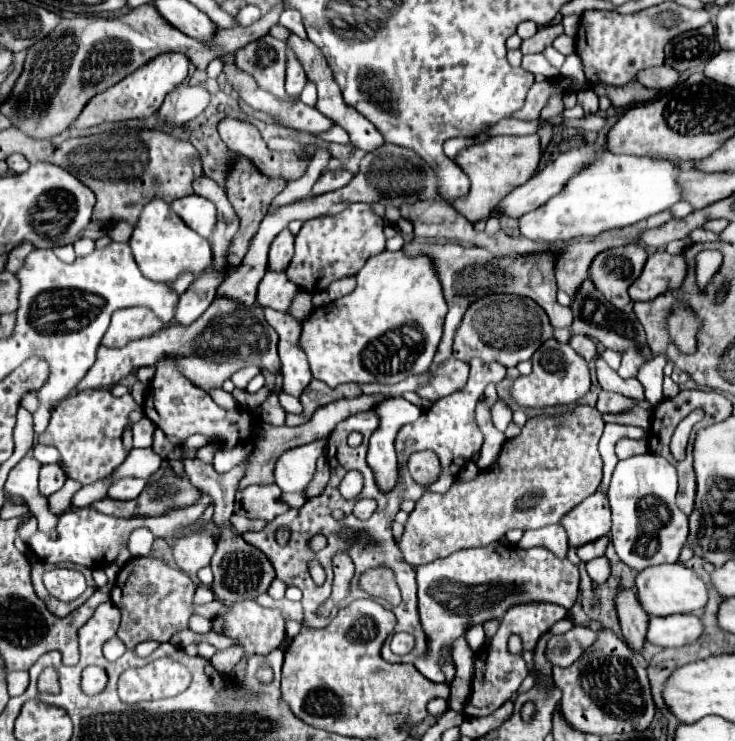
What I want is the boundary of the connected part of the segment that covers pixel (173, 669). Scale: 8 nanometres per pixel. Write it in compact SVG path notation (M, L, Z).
M164 657L142 669L128 669L120 675L118 695L124 703L142 703L164 697L174 697L192 683L188 667Z

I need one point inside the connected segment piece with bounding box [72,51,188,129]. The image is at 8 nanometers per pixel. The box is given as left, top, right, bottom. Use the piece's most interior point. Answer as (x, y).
(139, 94)

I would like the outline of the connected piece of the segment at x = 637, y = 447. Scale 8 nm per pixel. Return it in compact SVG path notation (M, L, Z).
M642 437L640 441L620 439L620 441L616 443L615 452L619 460L628 459L628 457L634 457L634 455L646 455L646 453L648 453L646 437Z

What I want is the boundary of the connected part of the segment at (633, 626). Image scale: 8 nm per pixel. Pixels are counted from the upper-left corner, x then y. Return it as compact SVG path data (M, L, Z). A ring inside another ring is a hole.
M622 591L616 597L616 607L622 625L622 637L626 645L632 647L636 655L640 655L646 643L646 625L650 617L646 615L646 611L642 611L642 605L638 603L634 591Z

